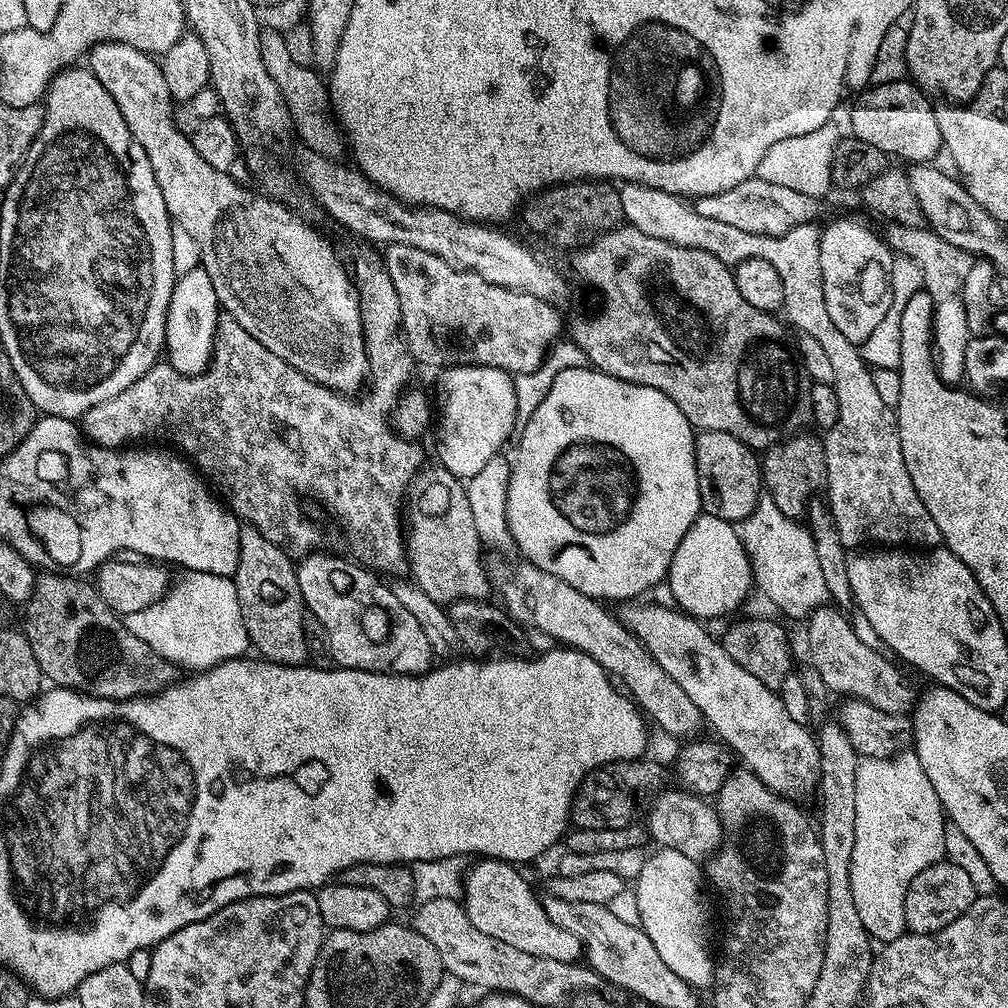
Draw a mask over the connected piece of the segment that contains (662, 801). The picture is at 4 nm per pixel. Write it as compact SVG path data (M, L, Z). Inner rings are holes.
M687 790L661 791L646 813L646 831L661 848L678 850L686 858L703 861L720 847L722 829L715 807Z

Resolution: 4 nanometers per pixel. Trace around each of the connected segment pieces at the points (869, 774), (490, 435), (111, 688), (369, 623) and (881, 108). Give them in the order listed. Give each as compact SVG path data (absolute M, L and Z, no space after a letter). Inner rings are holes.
M905 750L886 758L866 756L861 759L856 771L854 794L854 850L850 858L850 890L854 894L854 910L858 910L858 918L862 918L862 926L866 926L873 941L886 945L905 935L906 890L910 890L910 882L914 882L914 878L918 878L926 866L934 866L945 859L945 823L944 807L938 802L938 794L934 794L934 786L930 786L930 778L926 778L926 770L922 770L922 762L918 762L915 751Z
M459 364L459 365L449 365L444 368L442 368L439 371L439 376L437 382L436 382L436 396L434 392L434 398L436 401L436 398L438 402L436 401L436 427L438 426L438 434L436 436L436 452L438 454L439 465L446 469L448 473L454 474L456 477L467 480L470 477L473 477L474 474L478 474L479 470L482 470L486 462L490 460L490 458L499 455L501 453L501 448L508 436L511 434L512 430L515 431L516 425L517 425L517 418L516 418L516 406L517 402L515 401L515 395L514 395L514 388L513 388L513 382L514 378L511 373L508 373L504 370L502 370L500 367L490 367L488 365L469 365L469 364Z
M48 570L43 574L37 575L36 585L34 586L27 604L23 605L24 625L22 631L26 639L30 642L30 650L34 650L34 658L38 658L38 666L40 667L41 677L45 681L51 682L53 685L61 688L72 688L75 692L85 692L87 696L101 696L107 700L132 700L136 696L151 696L159 694L165 688L171 688L178 680L178 669L175 664L166 662L166 658L162 658L158 654L154 654L154 650L150 650L150 646L146 646L146 642L142 642L142 638L134 638L134 634L130 634L130 630L124 625L123 619L117 613L112 611L110 606L106 606L106 602L96 593L95 587L91 583L88 584L87 579L77 578L72 574L65 574L60 570Z
M315 551L310 556L296 564L298 586L302 590L305 609L320 619L324 632L328 635L328 648L337 665L341 668L366 670L367 672L385 672L391 676L421 676L423 672L431 672L434 667L434 657L430 642L426 642L426 634L422 634L422 626L394 598L391 587L383 584L375 571L367 567L359 568L340 556L326 556L321 551Z
M902 79L898 82L873 85L858 95L858 99L850 114L851 133L860 141L864 141L882 150L884 155L890 158L902 158L908 164L931 163L937 158L937 154L943 151L941 142L941 130L938 127L936 108L931 105L931 100L923 89L917 87L909 79Z

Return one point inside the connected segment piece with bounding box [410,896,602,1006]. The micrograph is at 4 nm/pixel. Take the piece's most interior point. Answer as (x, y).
(475, 958)

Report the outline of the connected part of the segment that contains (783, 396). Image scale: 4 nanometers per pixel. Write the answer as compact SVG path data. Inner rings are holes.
M621 226L589 239L573 256L576 257L572 260L572 268L576 271L577 278L585 280L590 287L604 292L604 301L601 302L600 309L593 316L578 317L572 324L572 336L570 336L571 343L582 349L585 361L596 371L604 372L608 376L625 380L631 384L650 386L654 390L666 394L666 398L670 398L670 402L674 402L674 406L678 406L678 410L682 410L682 414L686 414L693 429L701 432L722 430L726 434L734 434L734 438L738 438L738 442L742 442L747 448L753 450L766 449L789 434L796 434L807 429L813 423L810 410L810 390L814 381L809 376L793 341L792 344L788 341L789 329L783 323L780 325L773 313L754 310L754 306L750 306L750 302L746 302L746 298L742 298L742 294L738 294L733 269L729 265L718 262L718 258L714 258L714 254L706 254L706 250L694 250L686 246L674 246L670 242L662 242L662 238L650 238L650 234L642 234L642 230L637 228Z

